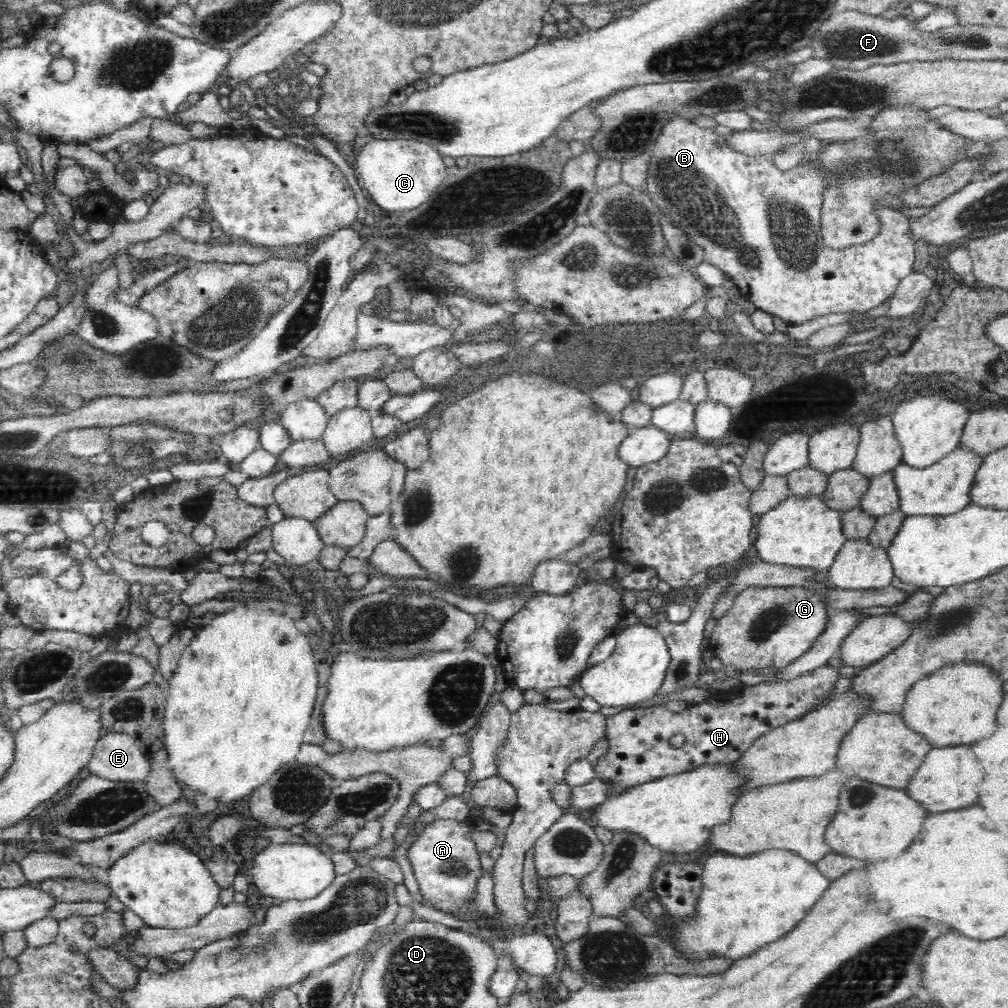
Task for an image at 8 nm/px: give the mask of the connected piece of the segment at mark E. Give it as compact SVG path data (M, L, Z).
M104 733L95 744L87 766L92 775L122 782L143 781L150 772L150 767L150 756L144 754L126 733Z

